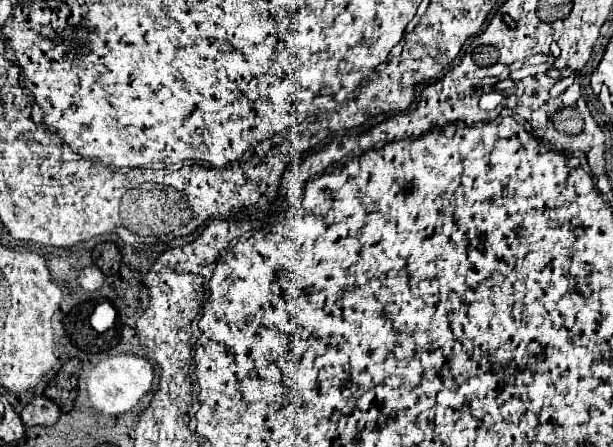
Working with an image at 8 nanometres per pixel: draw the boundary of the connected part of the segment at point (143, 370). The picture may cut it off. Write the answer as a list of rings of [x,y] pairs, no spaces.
[[[130,354],[112,356],[102,360],[98,366],[94,366],[92,372],[88,374],[88,382],[86,382],[88,398],[90,398],[90,404],[96,406],[100,414],[118,416],[118,414],[130,412],[140,402],[140,398],[150,390],[152,380],[154,380],[154,370],[146,358],[130,356]]]

